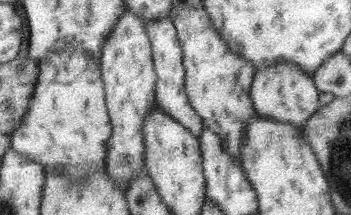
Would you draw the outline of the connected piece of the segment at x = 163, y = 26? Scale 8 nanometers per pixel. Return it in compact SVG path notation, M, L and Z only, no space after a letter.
M165 16L165 18L159 18L159 20L149 20L145 24L147 36L149 36L149 41L152 45L154 70L157 74L155 86L155 101L157 101L157 106L161 108L161 111L167 112L170 117L181 123L193 136L199 137L201 130L203 130L203 123L199 114L189 104L189 98L187 98L181 42L179 42L179 38L177 37L174 23L169 17Z

